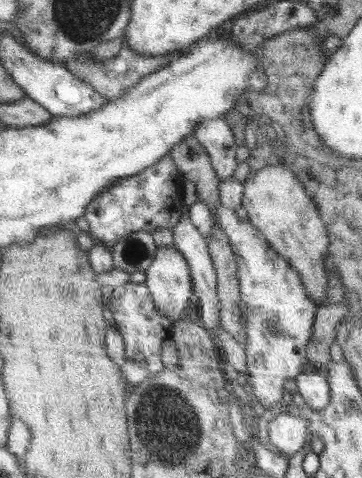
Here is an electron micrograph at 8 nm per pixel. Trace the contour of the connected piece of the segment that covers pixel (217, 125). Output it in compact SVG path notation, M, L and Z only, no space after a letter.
M222 118L206 119L195 125L193 136L203 145L209 155L214 171L218 174L218 184L233 176L237 168L235 142L231 127Z

